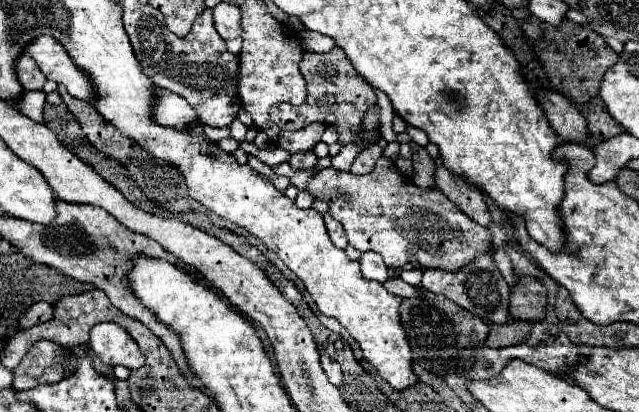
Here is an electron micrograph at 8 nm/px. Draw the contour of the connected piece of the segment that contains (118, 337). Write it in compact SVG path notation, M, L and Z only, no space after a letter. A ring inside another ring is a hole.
M98 323L90 331L90 349L108 365L124 365L128 369L140 369L144 355L136 341L116 323Z

